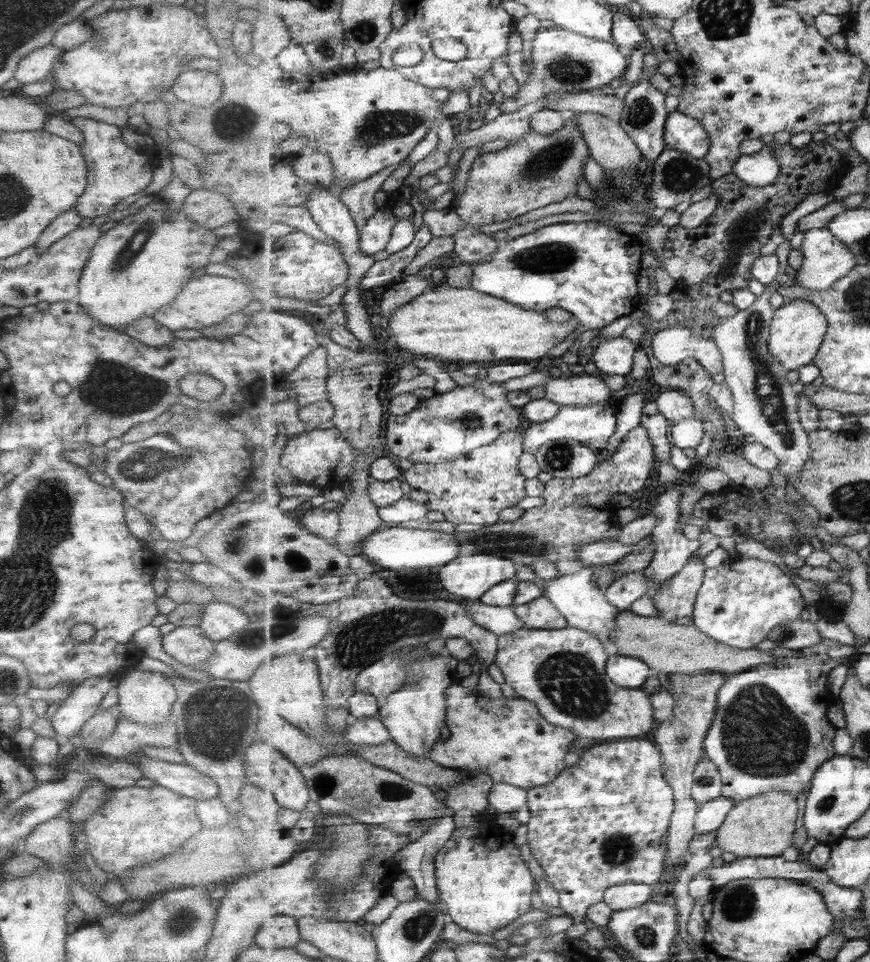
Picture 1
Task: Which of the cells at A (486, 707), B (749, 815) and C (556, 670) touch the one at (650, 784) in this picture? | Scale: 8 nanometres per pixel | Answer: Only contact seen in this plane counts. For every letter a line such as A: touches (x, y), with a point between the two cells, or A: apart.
A: touches (547, 783)
B: apart
C: touches (619, 738)

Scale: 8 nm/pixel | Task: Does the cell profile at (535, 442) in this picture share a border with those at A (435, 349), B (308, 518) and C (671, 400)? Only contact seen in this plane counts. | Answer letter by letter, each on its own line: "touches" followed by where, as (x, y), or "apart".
A: apart
B: apart
C: apart

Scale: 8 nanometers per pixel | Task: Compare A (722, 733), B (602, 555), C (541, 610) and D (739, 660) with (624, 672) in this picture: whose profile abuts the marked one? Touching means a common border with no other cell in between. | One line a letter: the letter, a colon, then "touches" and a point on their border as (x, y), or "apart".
A: apart
B: apart
C: apart
D: touches (639, 659)

